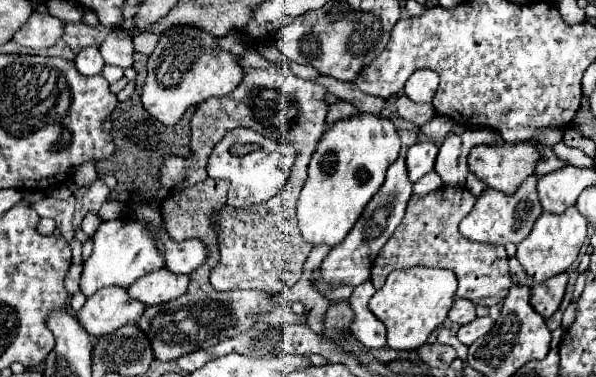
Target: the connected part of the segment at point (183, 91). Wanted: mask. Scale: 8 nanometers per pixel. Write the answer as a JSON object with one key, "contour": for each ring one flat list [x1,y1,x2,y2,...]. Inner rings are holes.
{"contour":[[179,26,161,34,157,48,149,56,141,104,157,122,173,126,191,106,197,106,211,96,231,94,241,78,243,68,237,64,237,56,219,50,211,34,203,34,203,30,195,30,191,26]]}

